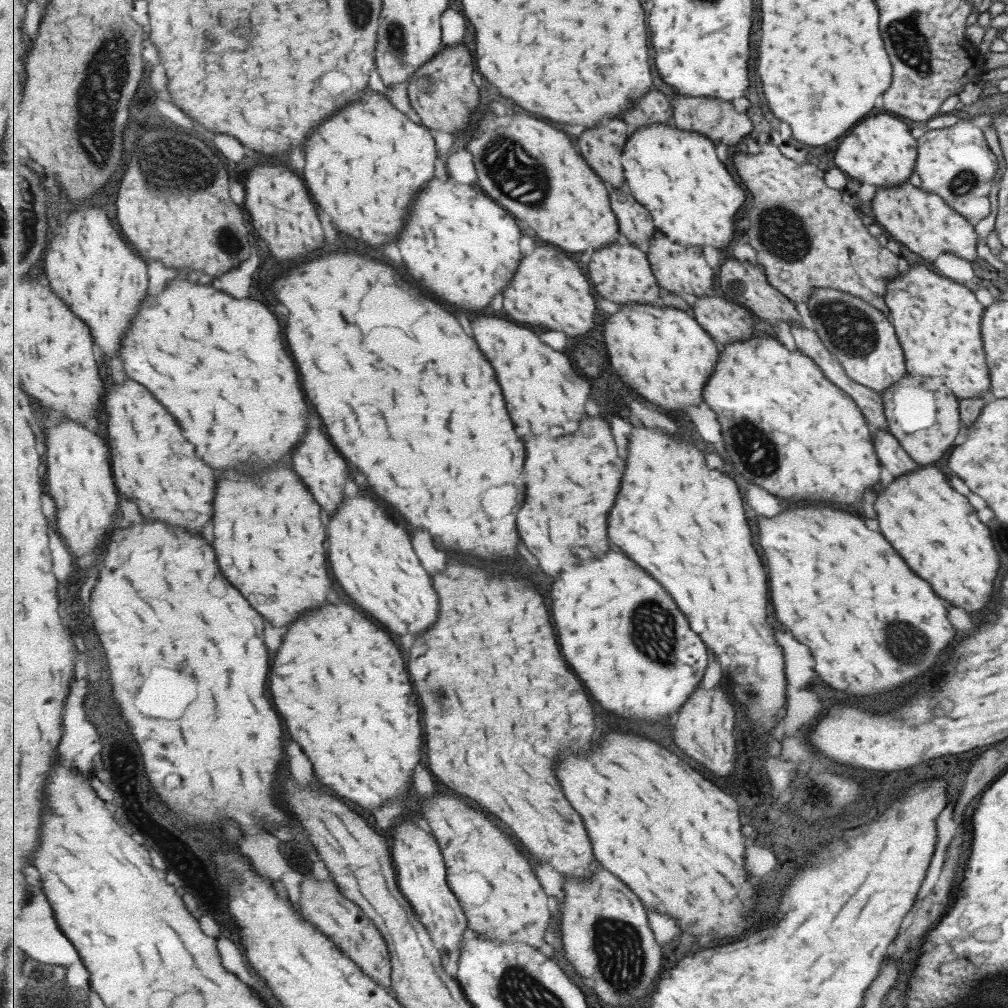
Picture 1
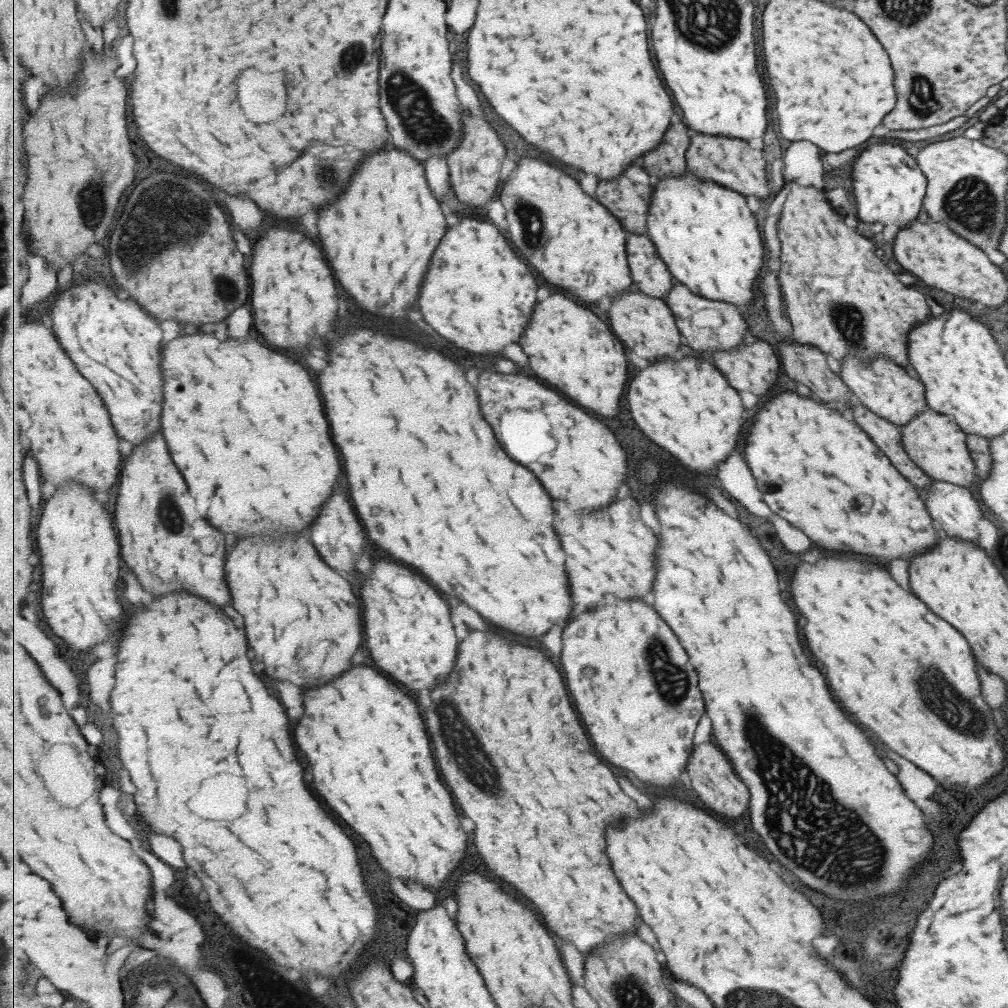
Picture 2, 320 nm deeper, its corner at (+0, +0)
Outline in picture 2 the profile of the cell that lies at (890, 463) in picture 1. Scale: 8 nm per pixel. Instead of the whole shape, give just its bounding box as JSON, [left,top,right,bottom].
[918,479,982,544]

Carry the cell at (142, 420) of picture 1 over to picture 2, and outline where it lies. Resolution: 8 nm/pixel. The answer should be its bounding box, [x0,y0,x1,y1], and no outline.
[114,434,231,608]

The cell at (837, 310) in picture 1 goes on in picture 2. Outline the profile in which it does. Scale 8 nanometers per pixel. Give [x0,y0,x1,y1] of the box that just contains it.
[839,354,926,428]

